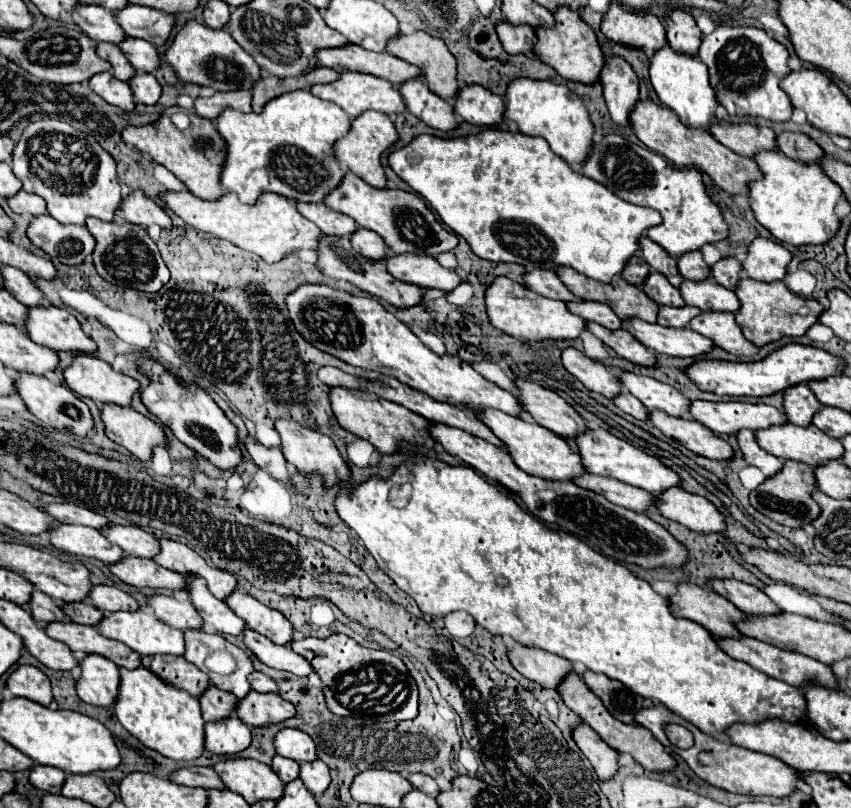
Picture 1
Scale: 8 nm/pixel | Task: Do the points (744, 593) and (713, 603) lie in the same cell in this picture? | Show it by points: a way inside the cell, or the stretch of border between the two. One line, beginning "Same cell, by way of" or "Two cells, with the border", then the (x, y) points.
Two cells, with the border (707, 588), (718, 592), (723, 598), (735, 604), (739, 610), (746, 612), (748, 615)

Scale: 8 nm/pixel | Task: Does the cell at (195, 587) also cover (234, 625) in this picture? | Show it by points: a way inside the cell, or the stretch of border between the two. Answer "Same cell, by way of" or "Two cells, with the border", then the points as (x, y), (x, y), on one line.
Same cell, by way of (214, 610)

